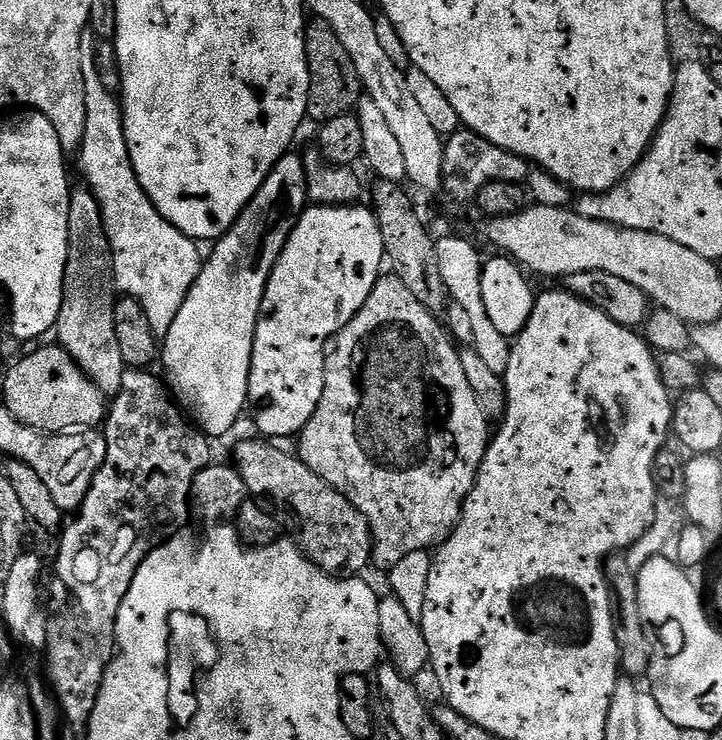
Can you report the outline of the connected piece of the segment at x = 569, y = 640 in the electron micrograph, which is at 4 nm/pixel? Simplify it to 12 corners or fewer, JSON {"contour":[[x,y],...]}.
{"contour":[[564,572],[516,588],[520,632],[568,648],[592,640],[588,596]]}

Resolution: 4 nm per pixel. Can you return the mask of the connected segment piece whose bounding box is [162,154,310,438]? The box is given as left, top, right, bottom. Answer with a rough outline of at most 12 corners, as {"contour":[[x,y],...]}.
{"contour":[[285,154],[162,338],[209,438],[246,412],[264,291],[310,204]]}

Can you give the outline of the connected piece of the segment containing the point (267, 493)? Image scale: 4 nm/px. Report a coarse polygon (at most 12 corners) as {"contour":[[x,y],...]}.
{"contour":[[255,439],[234,461],[323,572],[372,564],[364,515],[299,455]]}

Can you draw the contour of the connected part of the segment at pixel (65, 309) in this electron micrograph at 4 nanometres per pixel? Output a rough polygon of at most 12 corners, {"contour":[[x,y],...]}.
{"contour":[[73,187],[54,337],[108,398],[126,371],[102,210]]}

